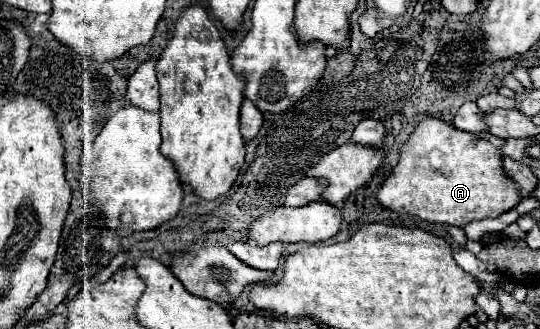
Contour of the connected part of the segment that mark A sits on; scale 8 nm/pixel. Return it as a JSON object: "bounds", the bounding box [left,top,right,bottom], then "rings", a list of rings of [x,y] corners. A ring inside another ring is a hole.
{"bounds":[378,118,522,228],"rings":[[[428,118],[428,120],[420,122],[420,126],[412,132],[408,144],[404,146],[404,150],[400,154],[398,166],[388,176],[388,180],[382,184],[382,188],[378,192],[378,200],[386,208],[400,212],[400,214],[418,216],[420,220],[426,220],[426,222],[438,222],[438,224],[450,224],[450,226],[464,228],[472,220],[498,218],[500,214],[514,208],[522,200],[522,196],[518,194],[518,184],[512,178],[510,180],[506,178],[506,172],[502,166],[502,156],[488,140],[482,140],[470,132],[462,132],[442,120]],[[432,154],[442,154],[442,158],[448,158],[448,172],[432,168],[432,162],[430,162]]]}

